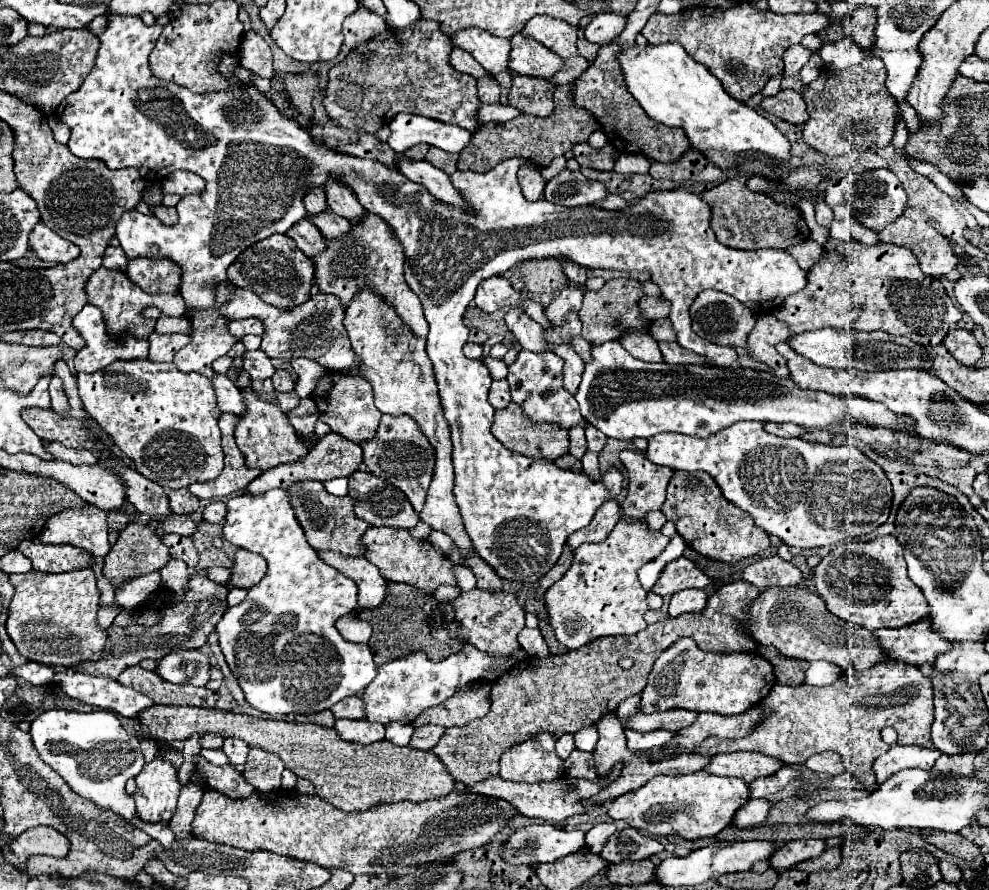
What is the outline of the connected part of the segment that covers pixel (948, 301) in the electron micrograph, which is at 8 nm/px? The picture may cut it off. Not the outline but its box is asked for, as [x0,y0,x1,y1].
[774,238,962,348]

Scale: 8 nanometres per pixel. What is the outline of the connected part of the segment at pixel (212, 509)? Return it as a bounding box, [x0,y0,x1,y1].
[204,502,226,522]

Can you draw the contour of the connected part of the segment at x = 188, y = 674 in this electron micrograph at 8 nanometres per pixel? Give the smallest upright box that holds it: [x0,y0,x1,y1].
[158,650,210,686]

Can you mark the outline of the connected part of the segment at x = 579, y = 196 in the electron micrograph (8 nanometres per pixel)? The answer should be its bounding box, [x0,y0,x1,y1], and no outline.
[544,168,608,206]

